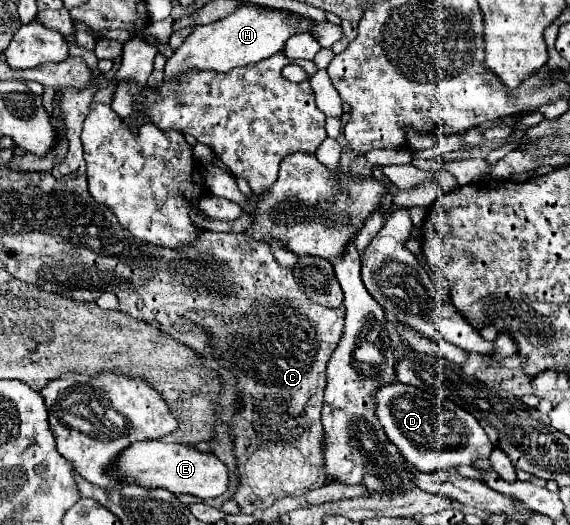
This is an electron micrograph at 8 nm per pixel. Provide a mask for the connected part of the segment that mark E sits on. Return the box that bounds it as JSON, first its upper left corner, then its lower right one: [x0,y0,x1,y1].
[114,440,230,500]

